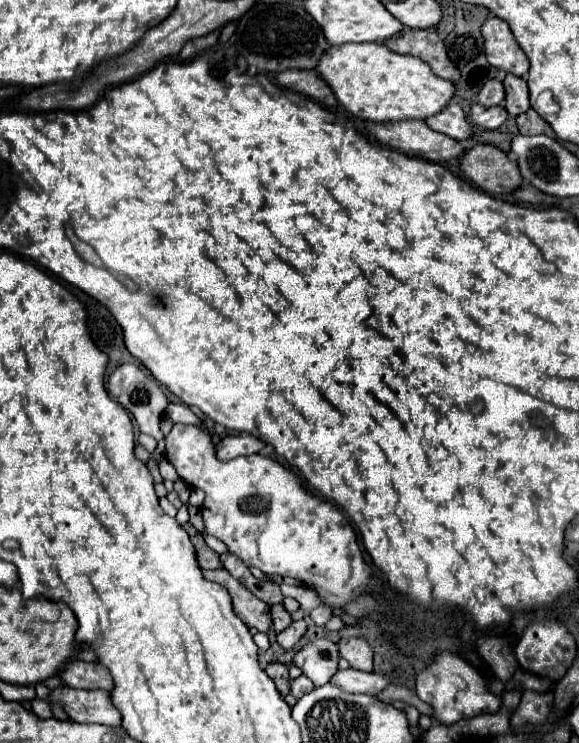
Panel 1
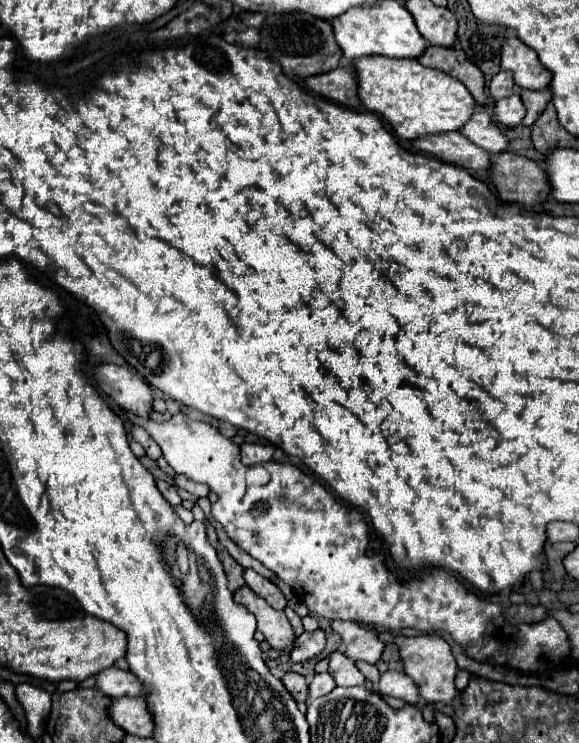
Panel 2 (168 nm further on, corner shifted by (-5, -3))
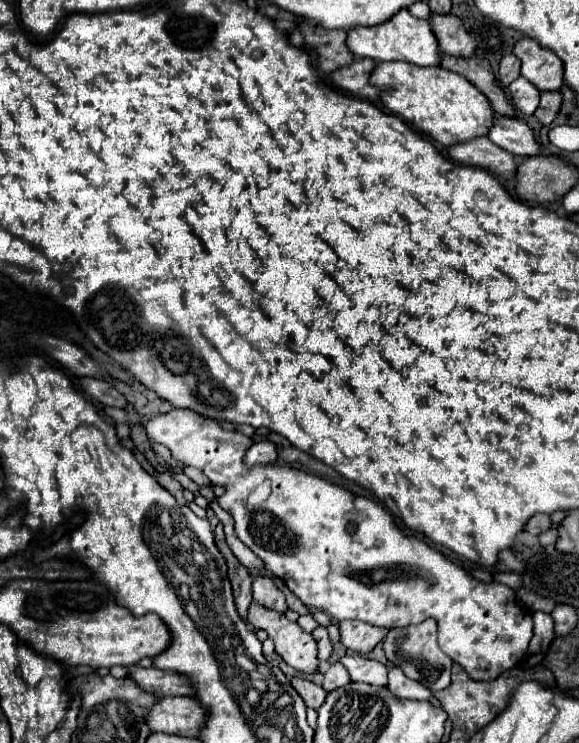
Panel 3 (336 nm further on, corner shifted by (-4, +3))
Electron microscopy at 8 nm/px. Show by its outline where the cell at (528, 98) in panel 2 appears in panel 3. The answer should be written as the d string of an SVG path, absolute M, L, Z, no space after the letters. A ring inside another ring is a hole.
M542 92L540 106L538 106L538 110L534 112L534 116L536 116L544 126L550 126L550 124L558 118L560 106L562 106L562 94L560 94L560 92Z

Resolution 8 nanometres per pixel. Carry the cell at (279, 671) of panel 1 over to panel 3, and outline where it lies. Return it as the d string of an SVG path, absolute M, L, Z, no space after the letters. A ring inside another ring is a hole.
M294 678L294 680L292 680L292 686L294 686L294 690L302 696L304 704L306 704L308 708L314 708L314 710L318 710L318 708L324 704L326 694L328 694L322 686L316 686L314 682L304 680L304 678Z

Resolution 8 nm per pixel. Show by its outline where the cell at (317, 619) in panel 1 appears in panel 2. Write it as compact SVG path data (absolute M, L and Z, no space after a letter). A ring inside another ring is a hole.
M333 620L331 628L341 634L345 644L345 654L351 660L355 662L363 660L363 662L375 664L381 658L385 644L377 640L377 634L373 630L365 630L357 622L343 620Z

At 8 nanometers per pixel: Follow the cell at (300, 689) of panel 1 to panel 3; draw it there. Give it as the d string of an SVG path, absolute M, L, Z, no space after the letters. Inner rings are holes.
M334 662L334 664L324 672L324 684L322 684L322 688L324 688L326 692L332 692L334 688L340 688L340 686L344 686L344 684L348 684L348 682L350 682L348 670L346 670L340 662Z

